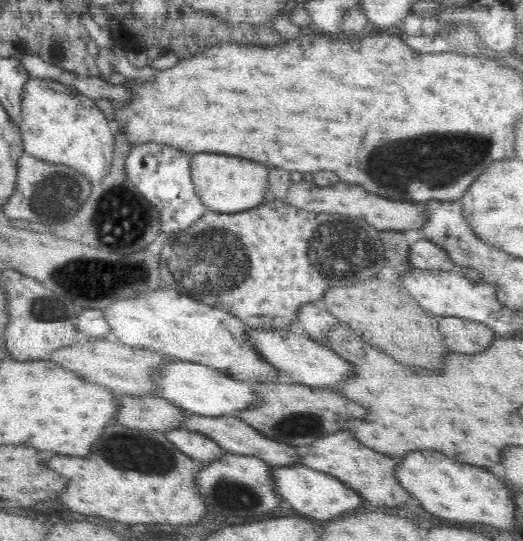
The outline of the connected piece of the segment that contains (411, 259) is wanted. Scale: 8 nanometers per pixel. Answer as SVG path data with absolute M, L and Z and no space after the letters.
M420 240L408 247L407 263L409 267L424 271L457 269L440 246L426 240Z

